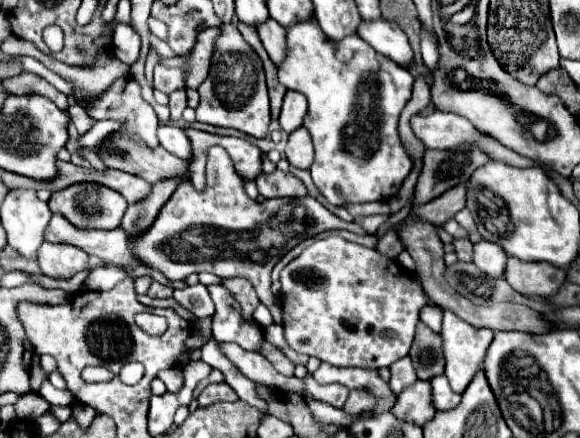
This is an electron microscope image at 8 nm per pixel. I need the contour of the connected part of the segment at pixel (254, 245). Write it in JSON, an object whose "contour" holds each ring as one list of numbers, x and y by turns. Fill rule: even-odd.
{"contour":[[211,147,207,151,205,189,195,191,191,183,183,181,161,209,151,229,141,237,127,239,125,231,119,227,113,231,75,229,75,225,57,213,47,225,45,241,75,245,85,253,97,255,113,265,145,265,161,271,171,281,181,281,187,275,201,271,209,271,223,279,245,277,255,287,261,303,269,307,273,321,281,323,283,313,281,307,273,303,271,293,271,269,287,251,299,245,299,241,331,229,347,229,357,235,367,235,361,225,345,223,309,195,301,199,265,199,263,203,249,199,233,161,221,147]]}

